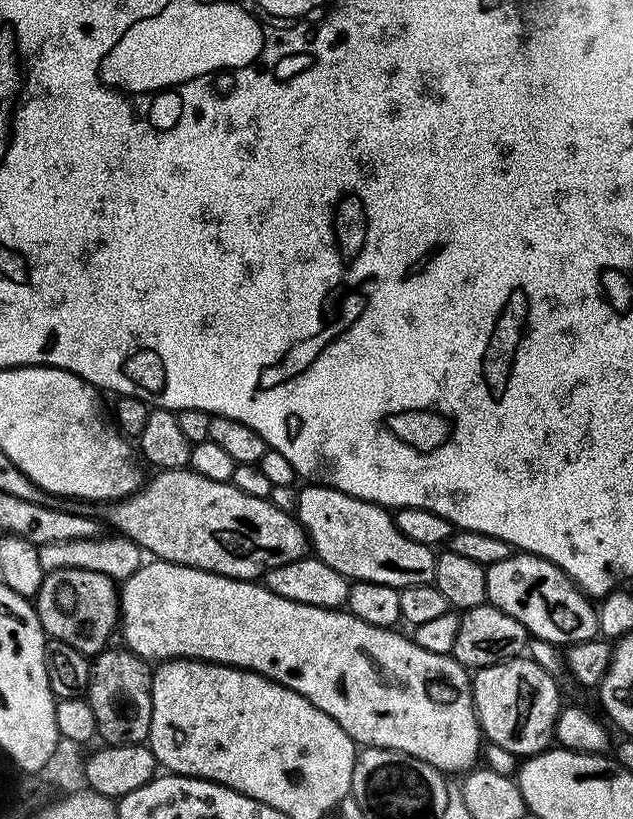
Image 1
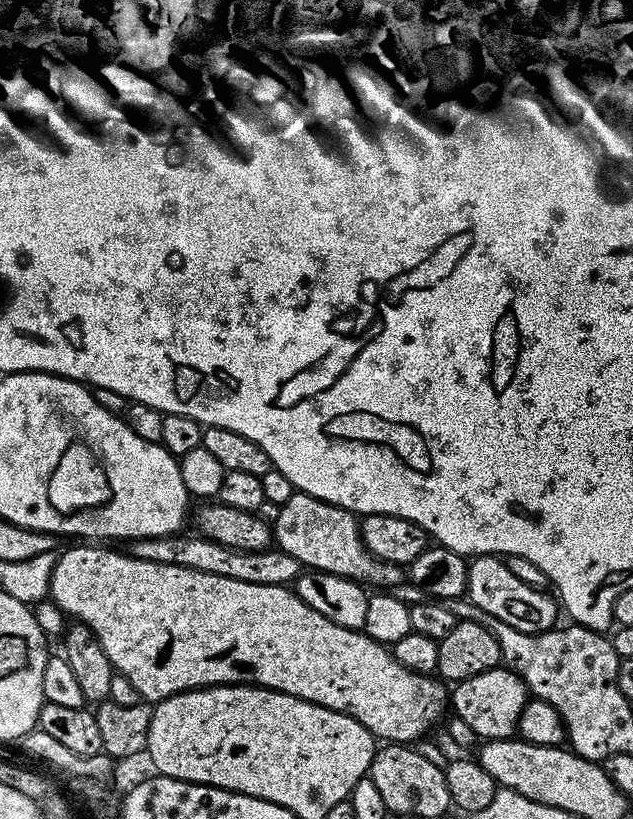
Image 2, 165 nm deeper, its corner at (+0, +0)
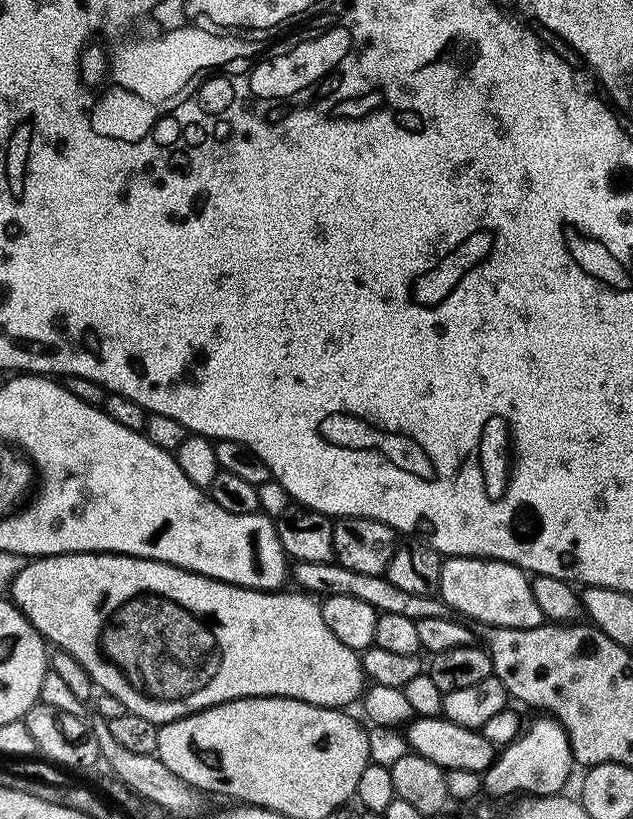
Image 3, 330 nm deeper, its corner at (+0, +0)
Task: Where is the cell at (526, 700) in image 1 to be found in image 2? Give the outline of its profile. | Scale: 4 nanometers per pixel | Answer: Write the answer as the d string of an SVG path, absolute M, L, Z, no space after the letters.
M501 666L494 670L486 670L482 674L474 674L474 678L466 678L462 683L455 685L450 692L450 708L455 716L462 718L462 722L468 723L470 730L474 730L474 734L481 741L507 740L517 735L516 727L520 721L524 703L529 699L530 693L518 678L518 674Z

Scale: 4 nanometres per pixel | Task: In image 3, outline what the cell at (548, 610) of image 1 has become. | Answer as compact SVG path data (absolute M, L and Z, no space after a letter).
M470 556L447 557L442 566L438 596L452 607L453 613L469 621L477 620L480 626L533 628L545 623L542 610L538 610L538 601L534 598L529 573L516 564L507 564L501 560Z

